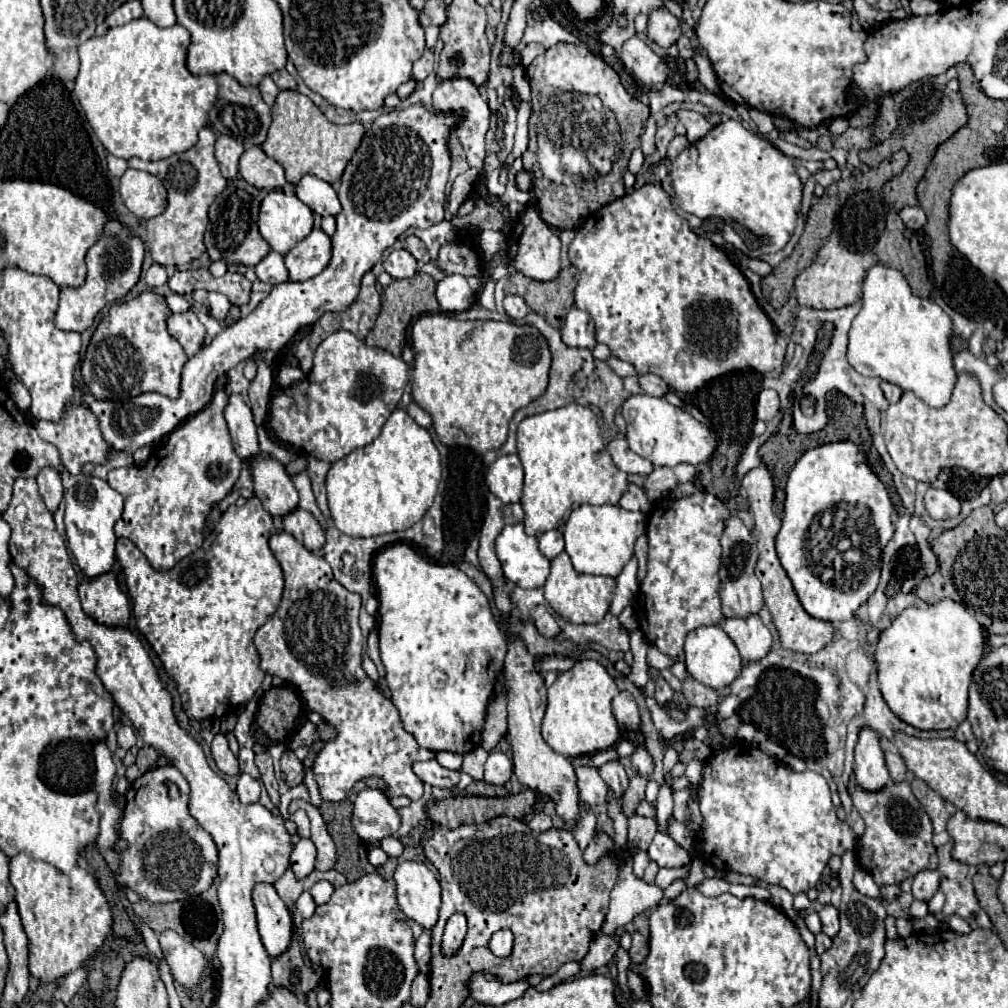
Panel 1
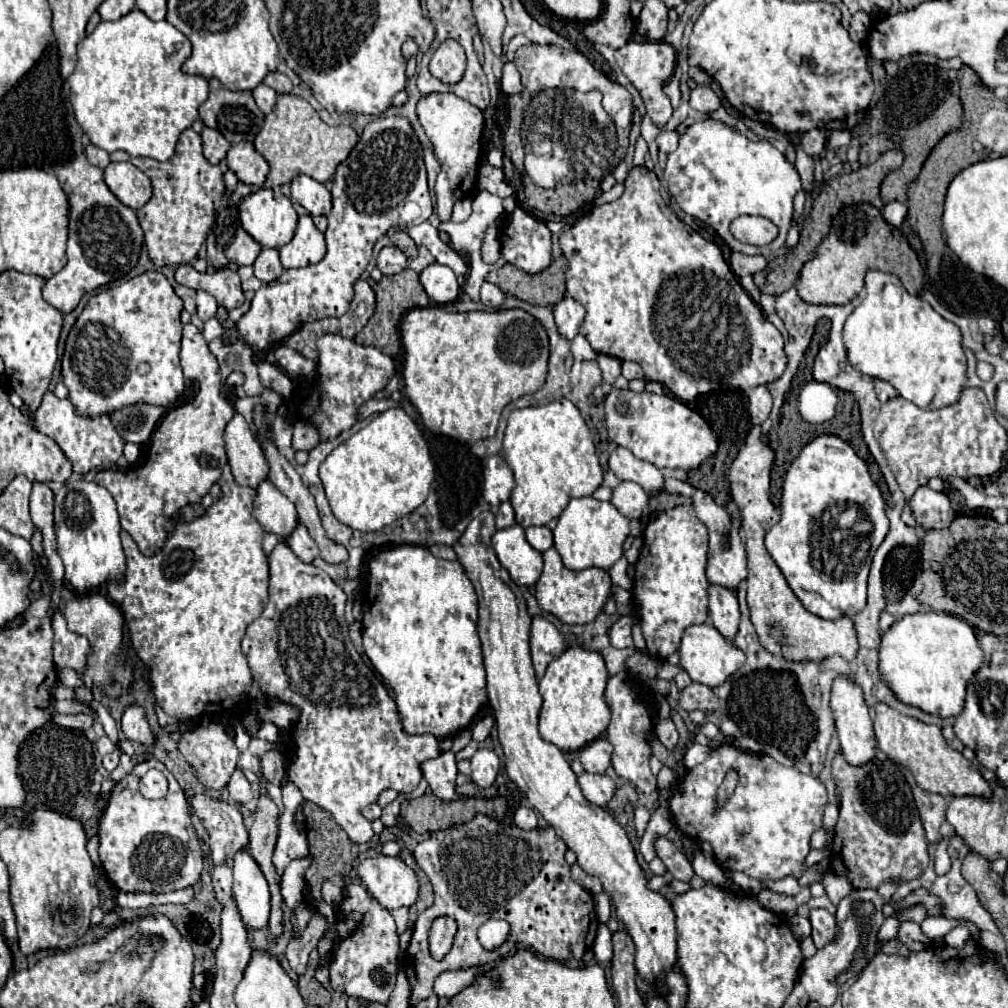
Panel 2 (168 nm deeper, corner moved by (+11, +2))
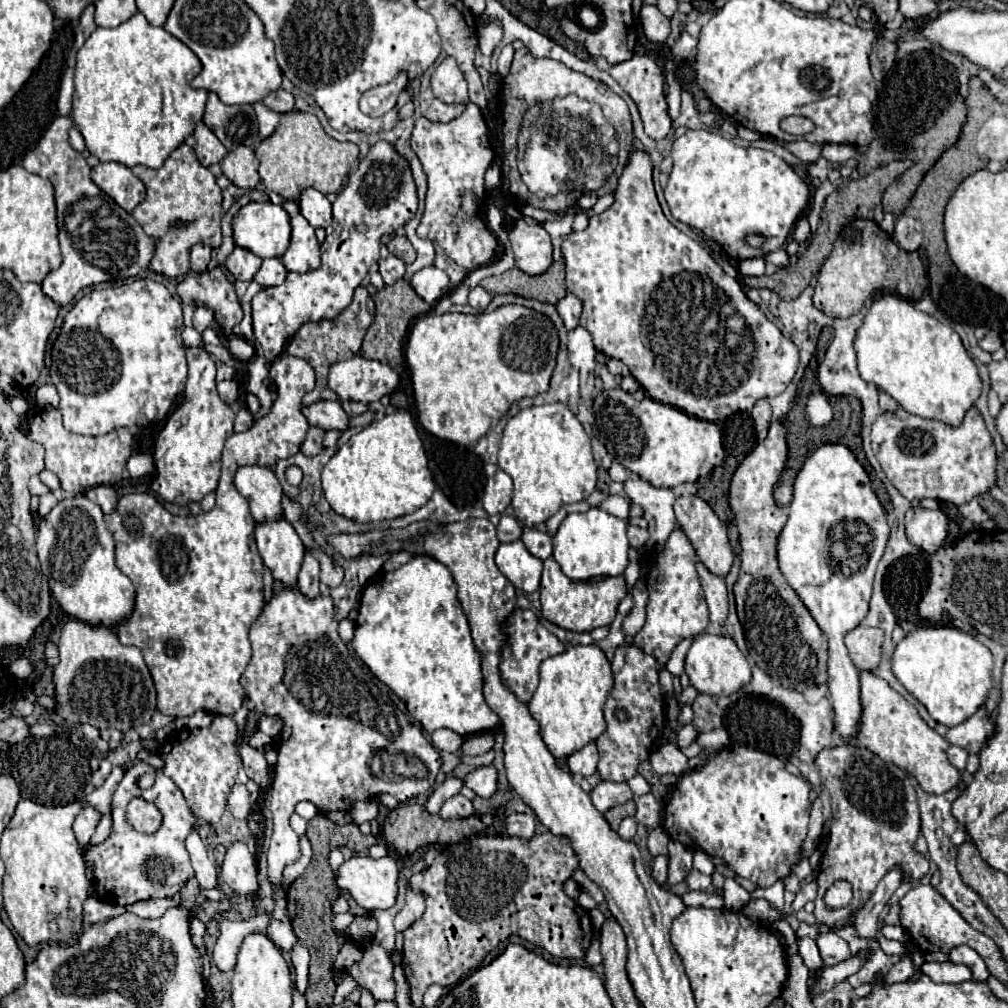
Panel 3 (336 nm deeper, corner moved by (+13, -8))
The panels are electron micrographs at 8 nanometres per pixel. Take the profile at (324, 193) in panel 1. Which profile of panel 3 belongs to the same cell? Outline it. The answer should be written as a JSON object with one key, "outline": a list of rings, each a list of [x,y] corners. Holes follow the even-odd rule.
{"outline":[[[306,188],[302,192],[298,206],[300,206],[300,212],[304,214],[304,218],[312,224],[312,228],[326,228],[332,222],[330,200],[314,188]]]}

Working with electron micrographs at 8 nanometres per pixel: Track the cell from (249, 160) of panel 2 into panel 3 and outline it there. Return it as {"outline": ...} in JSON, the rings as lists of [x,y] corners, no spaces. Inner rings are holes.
{"outline":[[[238,146],[232,152],[228,152],[220,164],[222,164],[224,176],[238,188],[252,190],[260,182],[258,160],[254,152],[246,146]]]}

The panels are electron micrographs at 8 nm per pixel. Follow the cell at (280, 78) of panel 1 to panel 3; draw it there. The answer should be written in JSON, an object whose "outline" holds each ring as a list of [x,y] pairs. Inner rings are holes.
{"outline":[[[276,90],[276,92],[272,92],[272,94],[268,94],[266,98],[264,98],[264,104],[270,108],[270,110],[274,110],[274,112],[278,112],[278,114],[286,114],[286,112],[292,112],[294,110],[294,96],[290,94],[290,92],[286,92],[286,90]]]}

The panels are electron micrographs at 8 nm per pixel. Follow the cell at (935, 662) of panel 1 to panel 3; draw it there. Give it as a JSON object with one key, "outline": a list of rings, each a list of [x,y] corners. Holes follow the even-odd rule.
{"outline":[[[954,626],[918,628],[896,646],[892,656],[892,672],[904,688],[926,706],[930,716],[944,724],[956,726],[984,706],[992,682],[992,652],[972,634]]]}

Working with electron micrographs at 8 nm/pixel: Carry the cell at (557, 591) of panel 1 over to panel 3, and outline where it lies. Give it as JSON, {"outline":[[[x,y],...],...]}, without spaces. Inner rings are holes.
{"outline":[[[554,558],[544,560],[544,572],[542,572],[542,584],[540,584],[540,600],[542,600],[542,614],[552,624],[572,630],[572,632],[590,632],[598,626],[610,626],[620,600],[628,594],[628,586],[624,576],[608,576],[588,582],[574,582],[564,576],[560,566]]]}

